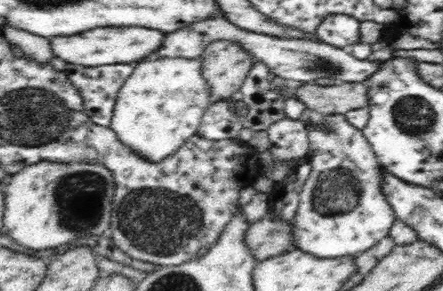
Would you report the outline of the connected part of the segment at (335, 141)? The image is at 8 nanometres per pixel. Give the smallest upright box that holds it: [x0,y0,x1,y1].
[293,114,396,258]

